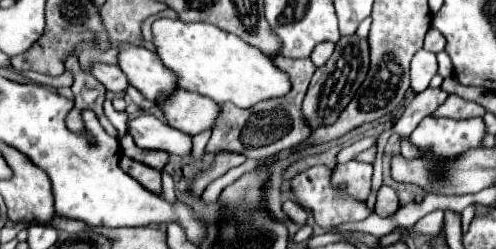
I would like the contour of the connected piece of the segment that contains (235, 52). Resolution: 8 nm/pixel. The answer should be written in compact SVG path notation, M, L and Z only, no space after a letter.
M160 18L152 24L152 32L156 54L178 76L184 90L208 96L220 104L234 102L240 108L250 108L260 100L282 98L292 90L288 74L274 66L270 56L212 24L184 24L180 20Z

